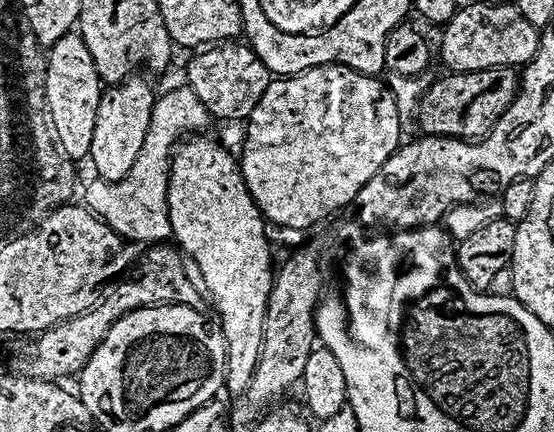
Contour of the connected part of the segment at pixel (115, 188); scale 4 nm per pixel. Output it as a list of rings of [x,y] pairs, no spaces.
[[[181,85],[162,97],[157,96],[153,102],[146,138],[130,173],[116,183],[93,179],[84,191],[85,206],[103,219],[121,238],[128,237],[136,241],[146,241],[145,243],[167,240],[172,233],[168,209],[168,179],[175,147],[181,137],[203,132],[200,130],[211,121],[212,116],[190,86]]]

